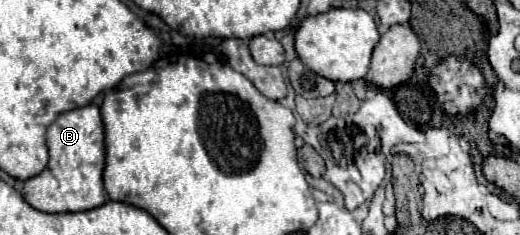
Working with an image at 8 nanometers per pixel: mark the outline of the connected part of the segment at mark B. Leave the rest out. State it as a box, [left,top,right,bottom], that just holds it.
[25,105,105,213]

